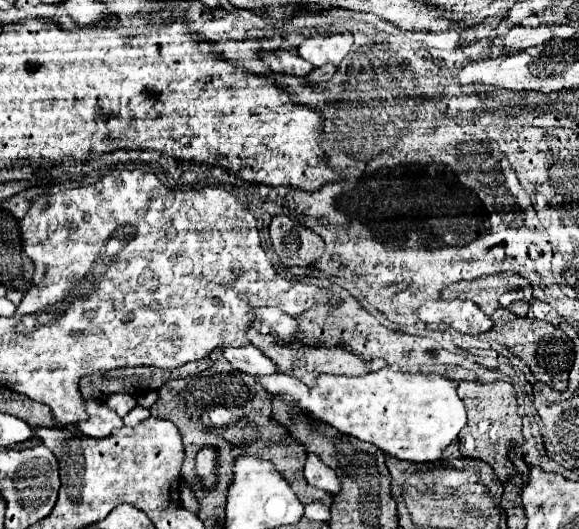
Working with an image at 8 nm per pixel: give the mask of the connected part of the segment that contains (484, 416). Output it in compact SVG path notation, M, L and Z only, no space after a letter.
M461 382L457 390L465 402L467 416L469 416L467 426L459 432L461 456L491 462L495 474L505 484L505 480L513 472L517 472L515 466L507 458L507 454L511 452L511 446L515 446L515 434L519 434L519 430L515 430L515 426L519 426L519 418L521 418L517 414L517 396L515 396L513 386L507 382L491 382L491 384Z

